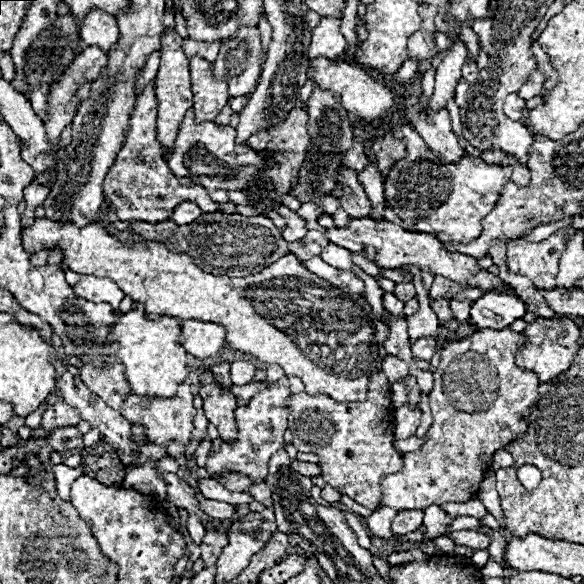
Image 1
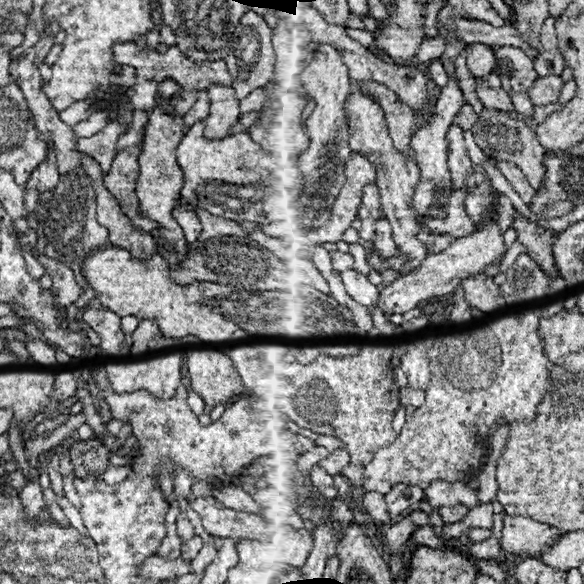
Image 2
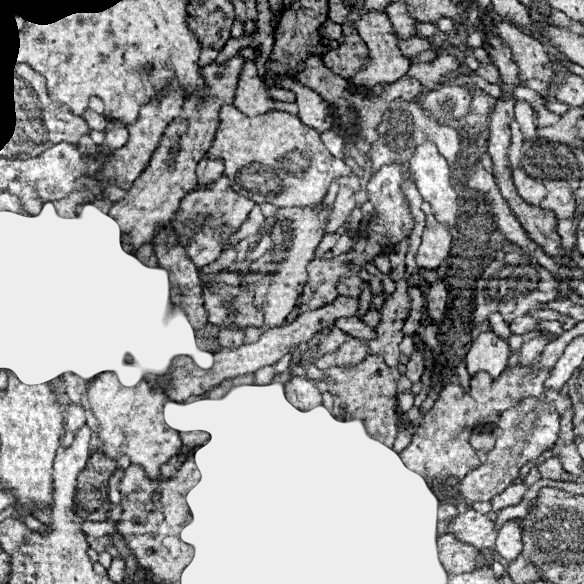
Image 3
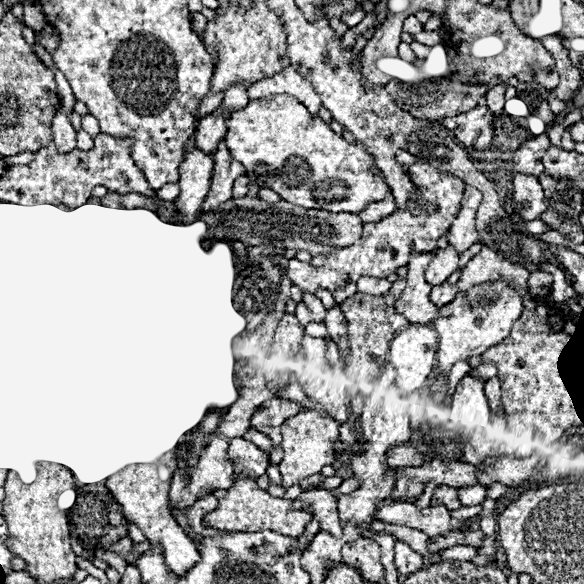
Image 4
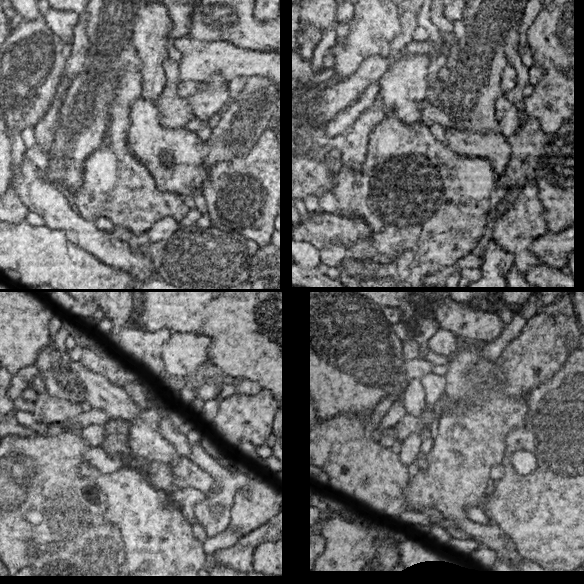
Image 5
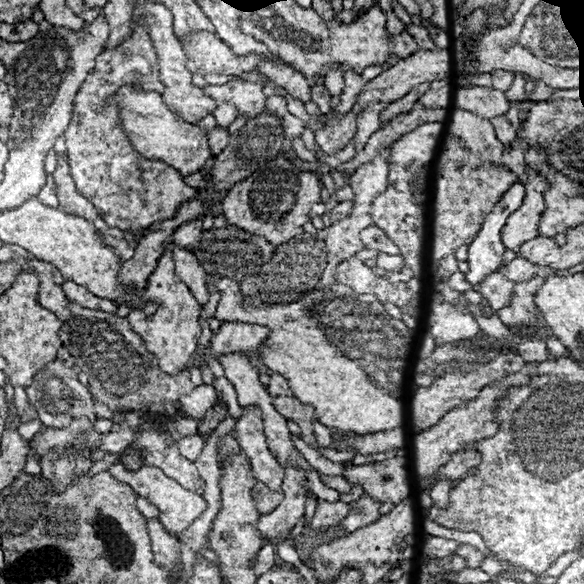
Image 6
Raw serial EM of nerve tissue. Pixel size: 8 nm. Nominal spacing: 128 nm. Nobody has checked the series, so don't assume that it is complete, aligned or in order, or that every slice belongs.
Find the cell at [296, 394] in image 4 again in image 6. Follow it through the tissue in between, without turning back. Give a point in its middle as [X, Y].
[394, 480]

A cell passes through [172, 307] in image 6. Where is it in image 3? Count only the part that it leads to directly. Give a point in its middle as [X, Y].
[136, 418]

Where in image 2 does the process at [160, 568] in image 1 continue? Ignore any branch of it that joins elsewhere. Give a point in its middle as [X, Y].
[128, 520]

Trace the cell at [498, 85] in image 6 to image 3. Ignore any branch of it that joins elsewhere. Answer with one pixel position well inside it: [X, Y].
[574, 92]

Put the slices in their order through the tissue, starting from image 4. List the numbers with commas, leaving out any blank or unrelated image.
4, 3, 2, 1, 5, 6

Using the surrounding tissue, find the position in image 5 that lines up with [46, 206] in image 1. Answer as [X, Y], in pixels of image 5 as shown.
[24, 215]

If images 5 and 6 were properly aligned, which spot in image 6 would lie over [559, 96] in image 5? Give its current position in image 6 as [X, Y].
[557, 97]

